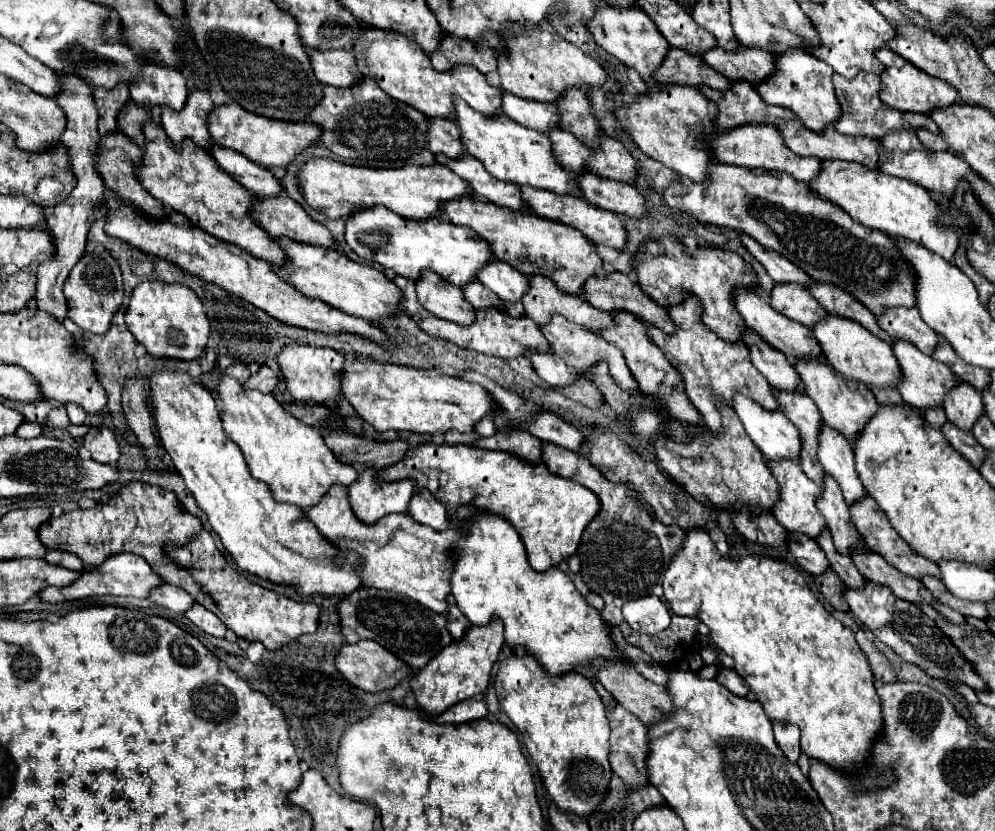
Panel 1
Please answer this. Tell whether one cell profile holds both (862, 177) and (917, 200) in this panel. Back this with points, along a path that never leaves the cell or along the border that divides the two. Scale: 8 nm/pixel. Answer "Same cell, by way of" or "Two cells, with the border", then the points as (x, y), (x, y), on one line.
Same cell, by way of (913, 205)

